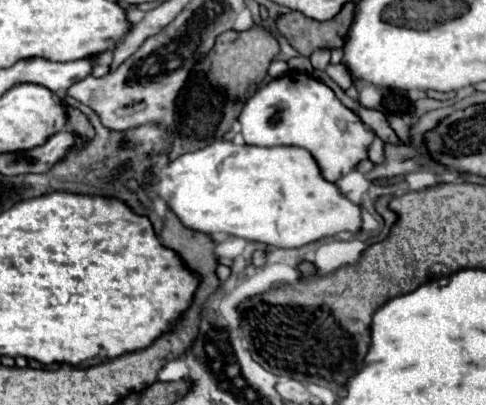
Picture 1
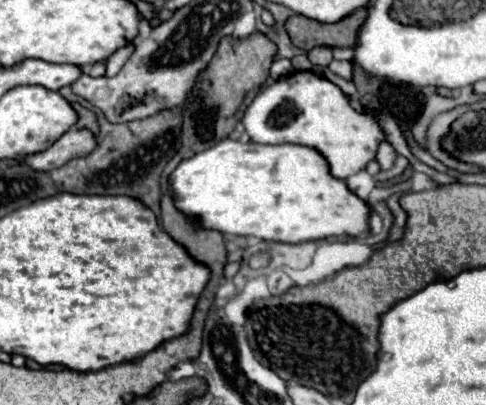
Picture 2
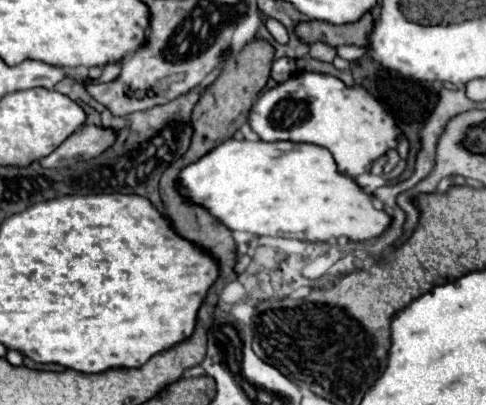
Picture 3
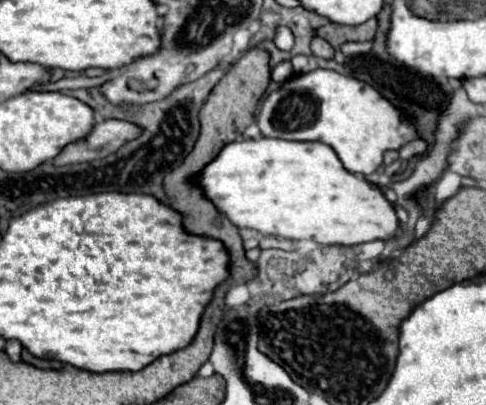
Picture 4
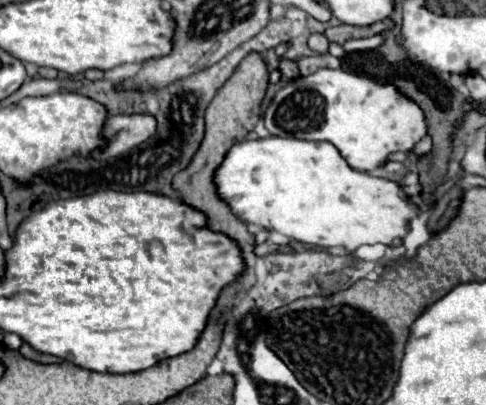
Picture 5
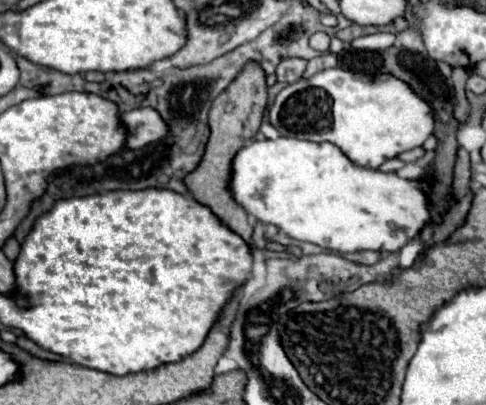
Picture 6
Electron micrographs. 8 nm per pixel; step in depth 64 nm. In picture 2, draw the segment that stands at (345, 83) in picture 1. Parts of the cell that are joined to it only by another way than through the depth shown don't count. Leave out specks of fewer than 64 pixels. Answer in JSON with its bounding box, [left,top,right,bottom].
[328,60,352,78]

